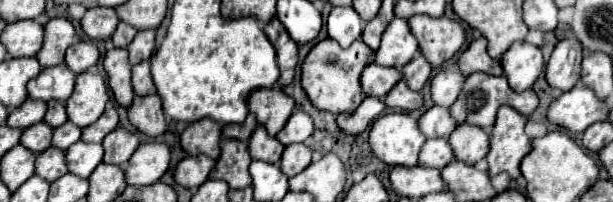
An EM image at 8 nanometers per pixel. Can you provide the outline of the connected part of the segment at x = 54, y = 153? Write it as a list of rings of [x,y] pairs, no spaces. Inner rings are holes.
[[[48,147],[36,157],[36,175],[42,175],[42,179],[46,179],[48,183],[56,181],[66,173],[66,153],[62,149]]]

